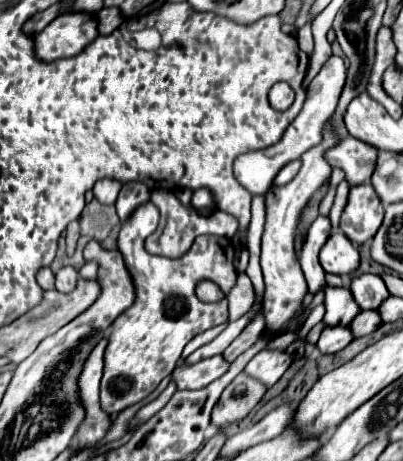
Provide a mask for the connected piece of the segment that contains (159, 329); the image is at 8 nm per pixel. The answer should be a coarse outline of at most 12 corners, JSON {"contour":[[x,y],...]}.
{"contour":[[159,210],[119,232],[137,298],[113,322],[101,408],[147,398],[193,336],[227,322],[233,242],[197,236],[185,256],[143,248]]}

